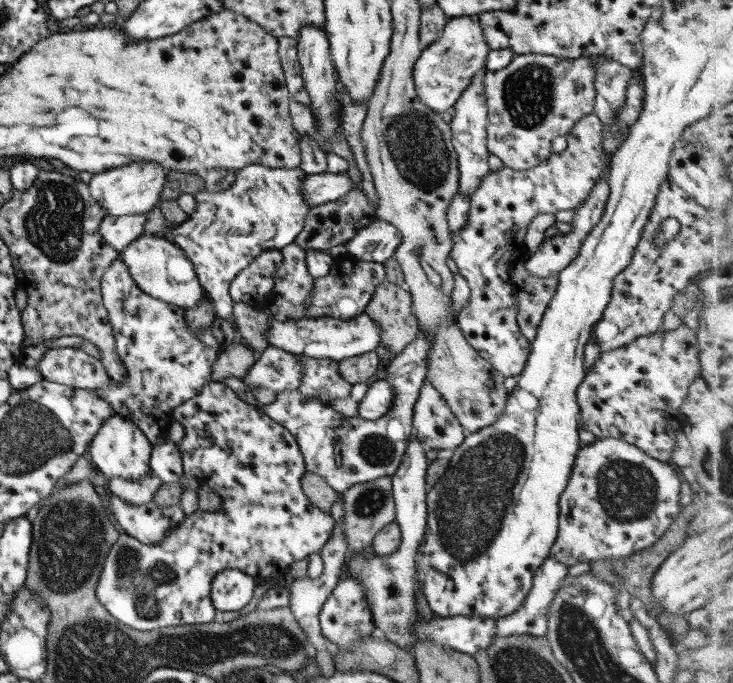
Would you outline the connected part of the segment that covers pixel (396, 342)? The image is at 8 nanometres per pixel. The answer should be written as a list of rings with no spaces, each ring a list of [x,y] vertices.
[[[382,282],[375,287],[364,313],[379,327],[379,340],[389,352],[399,354],[417,335],[418,322],[403,285]]]

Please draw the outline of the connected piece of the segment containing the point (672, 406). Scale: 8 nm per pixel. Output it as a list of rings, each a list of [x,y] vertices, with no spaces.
[[[688,325],[670,331],[658,329],[653,334],[640,336],[629,344],[600,352],[590,370],[585,370],[583,380],[575,389],[578,404],[578,424],[595,437],[615,437],[635,445],[655,460],[670,462],[674,436],[685,425],[682,402],[687,386],[693,378],[699,377],[698,348],[695,344],[695,330]]]

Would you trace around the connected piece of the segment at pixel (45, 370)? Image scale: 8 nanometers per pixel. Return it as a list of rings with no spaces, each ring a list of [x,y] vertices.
[[[73,347],[46,349],[36,369],[46,382],[89,391],[105,389],[110,378],[100,360]]]

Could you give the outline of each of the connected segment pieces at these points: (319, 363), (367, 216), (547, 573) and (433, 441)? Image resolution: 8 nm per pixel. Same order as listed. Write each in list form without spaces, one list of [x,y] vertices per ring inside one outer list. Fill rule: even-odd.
[[[293,354],[302,366],[301,385],[298,392],[302,397],[332,403],[334,399],[349,397],[350,386],[337,372],[338,361],[323,358],[309,358]]]
[[[341,118],[337,120],[337,129],[335,129],[335,135],[333,139],[328,142],[329,152],[343,158],[348,162],[347,171],[345,174],[349,176],[351,180],[351,191],[345,196],[333,200],[329,203],[318,204],[310,207],[308,213],[305,215],[301,232],[295,237],[295,245],[303,251],[315,250],[321,252],[327,252],[327,250],[338,246],[339,244],[345,244],[350,238],[356,235],[356,232],[367,226],[369,221],[374,218],[374,207],[371,204],[363,191],[361,191],[361,173],[355,166],[353,161],[353,155],[351,155],[351,147],[347,145],[345,137],[343,137],[343,129],[341,129]]]
[[[548,557],[538,565],[531,579],[531,590],[525,596],[523,604],[517,610],[511,612],[511,614],[507,614],[507,616],[503,616],[503,618],[495,621],[496,636],[544,637],[545,632],[547,632],[547,611],[549,611],[549,604],[551,604],[555,592],[559,589],[559,584],[562,583],[563,577],[567,576],[568,567]]]
[[[426,378],[413,405],[412,433],[426,450],[454,450],[464,439],[462,426]]]

